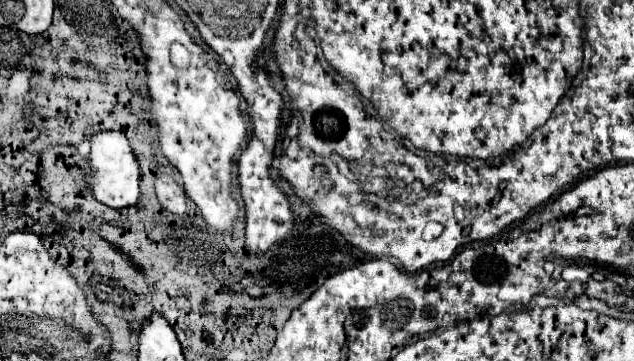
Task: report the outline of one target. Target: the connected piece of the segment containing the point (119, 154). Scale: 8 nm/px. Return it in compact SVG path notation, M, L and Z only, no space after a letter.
M96 132L90 136L90 152L88 152L88 190L90 194L110 208L126 208L134 206L140 198L138 186L138 162L132 154L130 142L122 132Z

